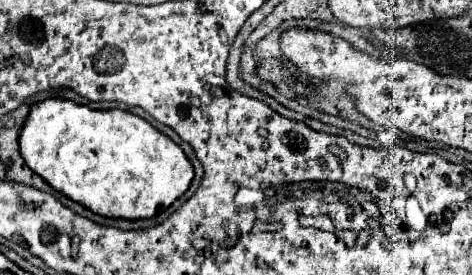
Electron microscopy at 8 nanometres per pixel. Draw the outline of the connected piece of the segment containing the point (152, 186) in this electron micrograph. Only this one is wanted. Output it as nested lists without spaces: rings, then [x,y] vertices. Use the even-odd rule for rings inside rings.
[[[46,99],[32,105],[20,131],[20,153],[26,165],[44,177],[58,193],[84,205],[96,215],[112,219],[150,219],[160,209],[166,209],[180,199],[194,179],[194,167],[184,151],[142,117],[122,109],[94,111],[86,105],[62,99]]]

